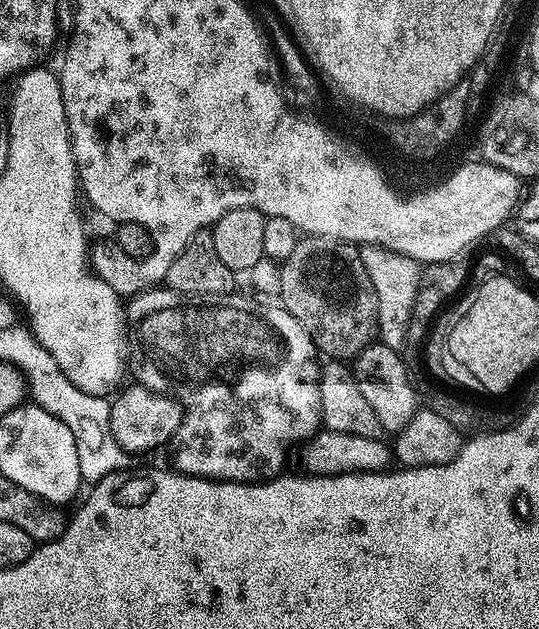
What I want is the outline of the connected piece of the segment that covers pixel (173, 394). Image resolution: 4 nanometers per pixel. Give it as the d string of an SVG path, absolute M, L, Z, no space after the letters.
M156 288L144 290L142 294L134 295L126 303L125 317L129 327L129 370L130 373L131 370L135 373L134 381L140 386L149 388L155 394L165 394L168 398L175 399L183 408L183 423L177 428L173 439L173 447L175 446L173 466L180 474L192 474L195 478L214 478L217 482L256 484L280 477L284 473L283 465L287 462L287 453L298 442L300 444L310 442L323 426L321 384L319 383L321 362L317 357L315 341L311 339L307 329L283 305L251 298L242 298L239 292L188 296L179 294L175 290Z

